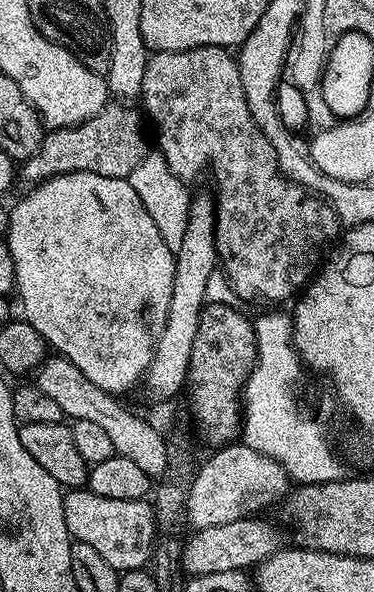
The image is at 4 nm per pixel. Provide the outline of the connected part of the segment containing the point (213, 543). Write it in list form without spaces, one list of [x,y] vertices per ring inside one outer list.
[[[244,517],[225,525],[213,525],[195,531],[192,539],[182,544],[182,570],[188,576],[246,572],[252,565],[265,562],[269,556],[280,550],[281,543],[278,533],[269,524],[255,518],[259,517]]]

